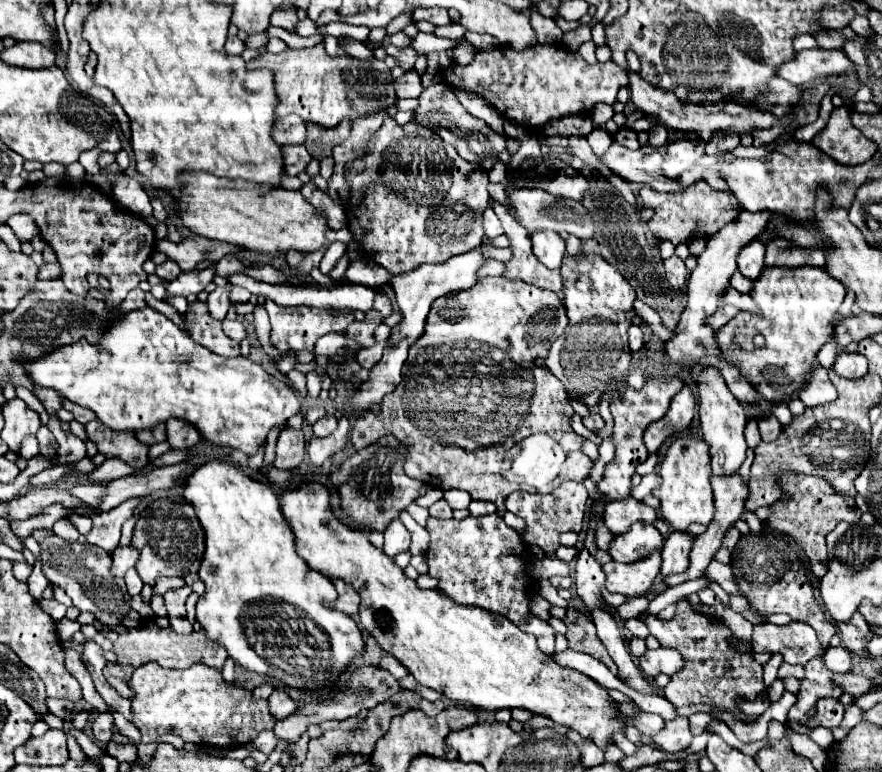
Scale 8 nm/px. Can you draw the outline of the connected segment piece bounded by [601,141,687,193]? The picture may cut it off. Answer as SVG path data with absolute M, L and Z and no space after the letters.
M613 141L607 153L601 157L601 163L619 177L623 177L625 181L649 185L657 191L681 193L687 189L677 179L669 179L661 173L663 153L653 145L643 145L637 151L633 151Z

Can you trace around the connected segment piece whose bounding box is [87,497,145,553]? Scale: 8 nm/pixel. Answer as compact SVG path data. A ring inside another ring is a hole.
M129 497L127 501L123 501L121 505L113 507L107 513L99 513L99 515L91 515L93 519L93 529L87 533L87 541L105 549L105 551L113 551L119 543L121 537L121 525L133 517L133 511L145 503L145 497Z

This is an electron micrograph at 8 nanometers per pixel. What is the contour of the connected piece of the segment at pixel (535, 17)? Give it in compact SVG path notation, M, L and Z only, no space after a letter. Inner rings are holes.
M533 7L533 13L531 13L531 25L537 33L537 41L539 43L545 43L545 45L555 45L561 41L561 29L557 27L557 23L553 19L543 19L541 13L537 13L537 9Z

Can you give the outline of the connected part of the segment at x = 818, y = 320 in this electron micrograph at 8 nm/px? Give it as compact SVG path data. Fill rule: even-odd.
M797 267L797 269L765 269L755 281L753 295L761 315L743 313L723 325L717 333L717 345L723 359L737 367L753 389L771 403L793 399L807 383L817 351L831 341L833 321L839 315L839 307L845 299L845 287L841 281L829 277L821 267ZM753 335L765 335L765 345L755 347Z

